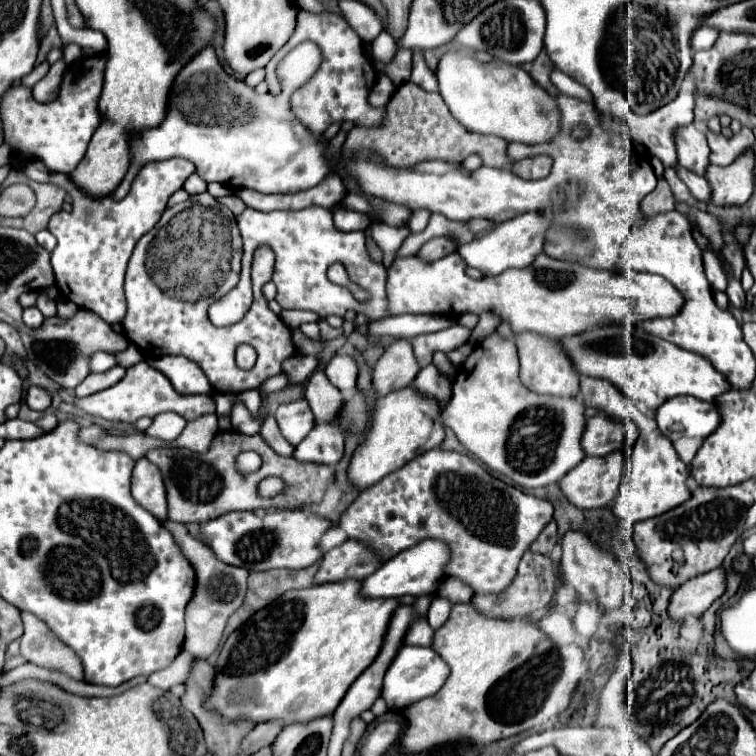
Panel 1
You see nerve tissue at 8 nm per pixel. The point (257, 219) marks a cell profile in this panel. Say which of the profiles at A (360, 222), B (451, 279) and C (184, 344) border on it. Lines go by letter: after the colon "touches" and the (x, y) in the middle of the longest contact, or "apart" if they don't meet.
A: touches (343, 230)
B: touches (386, 293)
C: touches (222, 325)

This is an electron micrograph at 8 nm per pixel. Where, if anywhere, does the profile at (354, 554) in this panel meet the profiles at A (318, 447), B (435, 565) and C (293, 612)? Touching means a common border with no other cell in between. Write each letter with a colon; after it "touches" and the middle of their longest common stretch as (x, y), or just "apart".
A: apart
B: touches (371, 573)
C: touches (337, 582)

